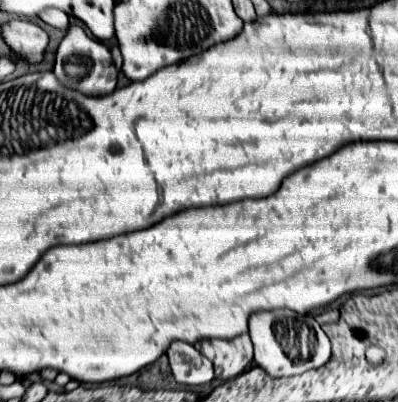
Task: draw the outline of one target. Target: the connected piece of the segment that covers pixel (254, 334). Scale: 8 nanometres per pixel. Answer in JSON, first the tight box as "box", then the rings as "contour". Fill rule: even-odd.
{"box":[249,309,331,377],"contour":[[[289,309],[257,311],[249,317],[249,335],[255,347],[255,363],[271,377],[293,377],[325,365],[331,357],[331,343],[321,325],[311,315]]]}

